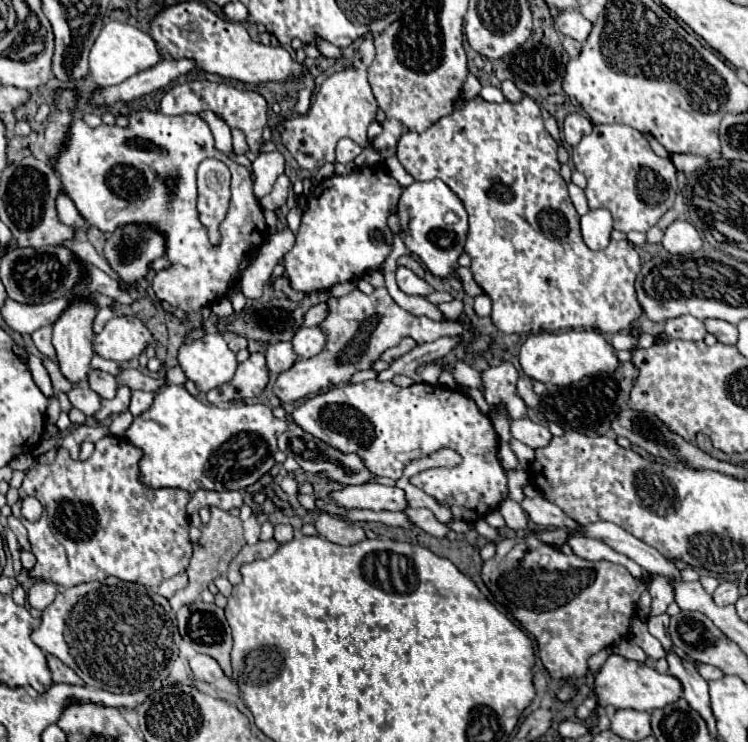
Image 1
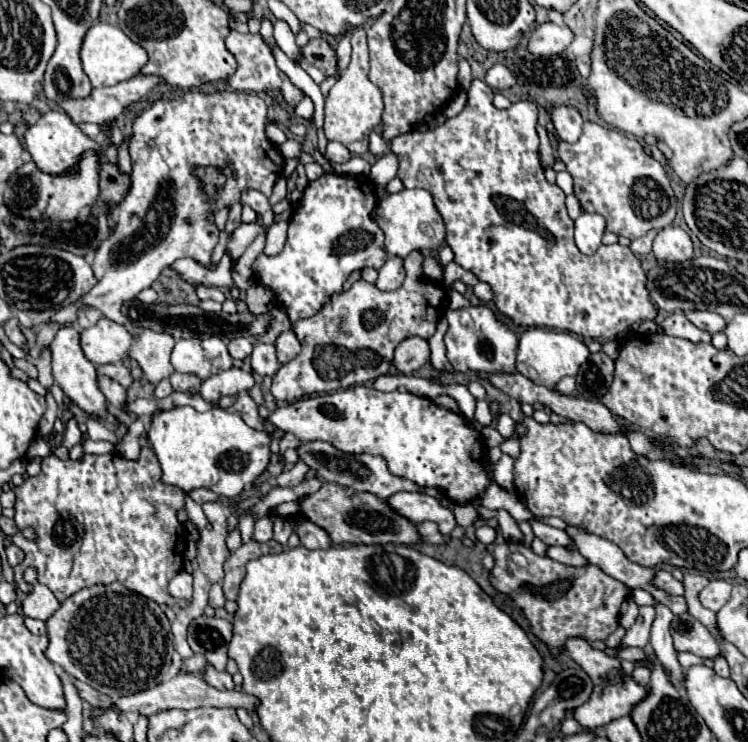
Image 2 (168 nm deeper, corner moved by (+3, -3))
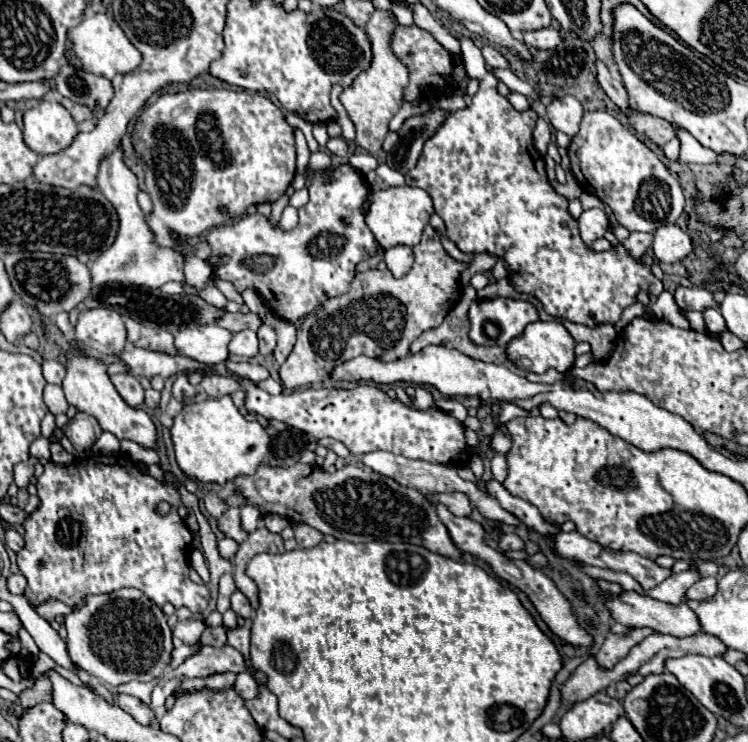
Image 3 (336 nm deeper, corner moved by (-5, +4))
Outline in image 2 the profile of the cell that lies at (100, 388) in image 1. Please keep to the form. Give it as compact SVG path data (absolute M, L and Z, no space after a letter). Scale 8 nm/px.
M100 376L98 382L100 382L100 390L104 392L104 396L106 396L106 400L108 400L110 406L120 408L120 406L126 404L126 388L122 388L116 380Z

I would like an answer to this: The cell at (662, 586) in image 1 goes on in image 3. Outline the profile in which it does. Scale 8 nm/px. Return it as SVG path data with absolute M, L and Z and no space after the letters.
M640 627L640 629L634 629L630 633L624 633L624 635L614 635L610 633L604 641L604 645L600 647L600 653L596 653L596 661L600 667L612 667L616 665L620 659L624 659L624 655L628 655L628 651L640 643L640 639L652 635L654 631L650 627Z

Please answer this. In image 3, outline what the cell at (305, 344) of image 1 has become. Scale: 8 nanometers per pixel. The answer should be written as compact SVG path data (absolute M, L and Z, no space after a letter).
M280 321L276 327L276 335L278 335L278 345L274 349L274 359L278 363L284 363L286 357L292 353L292 347L296 343L296 327L290 321Z

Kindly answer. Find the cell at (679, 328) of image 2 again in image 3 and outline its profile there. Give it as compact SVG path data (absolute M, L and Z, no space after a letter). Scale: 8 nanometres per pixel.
M706 309L706 311L704 311L704 321L706 321L708 331L712 331L712 333L726 331L726 327L724 327L724 317L720 315L718 309Z

